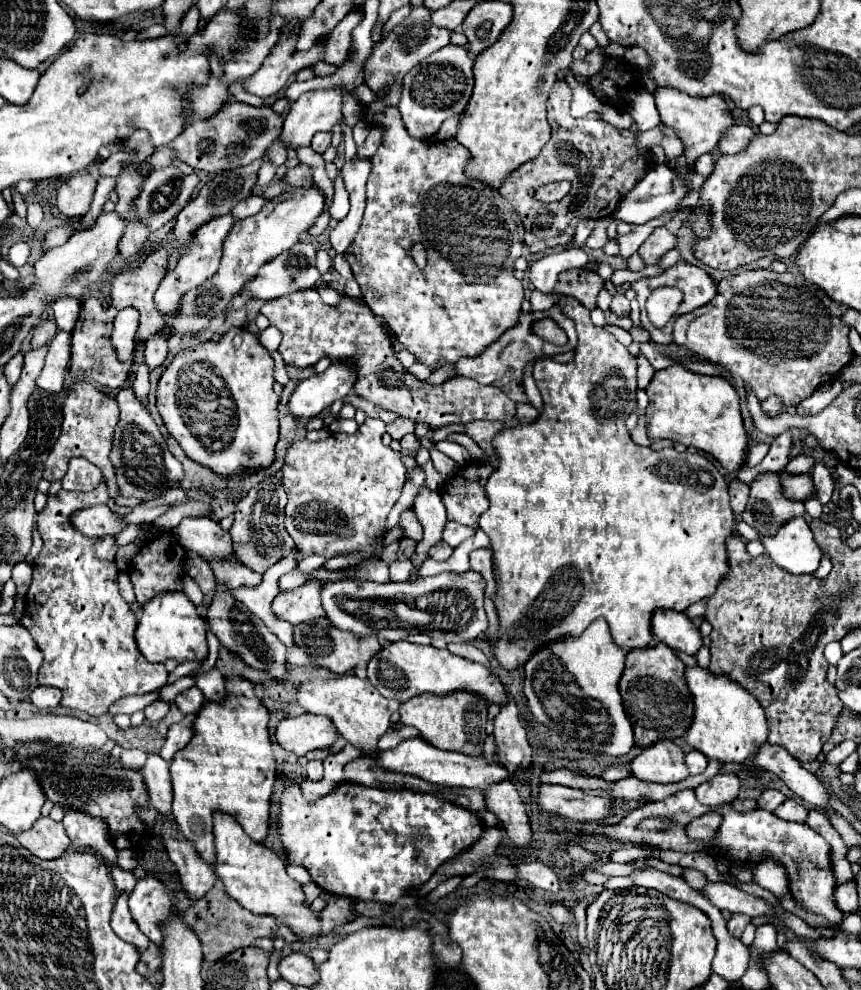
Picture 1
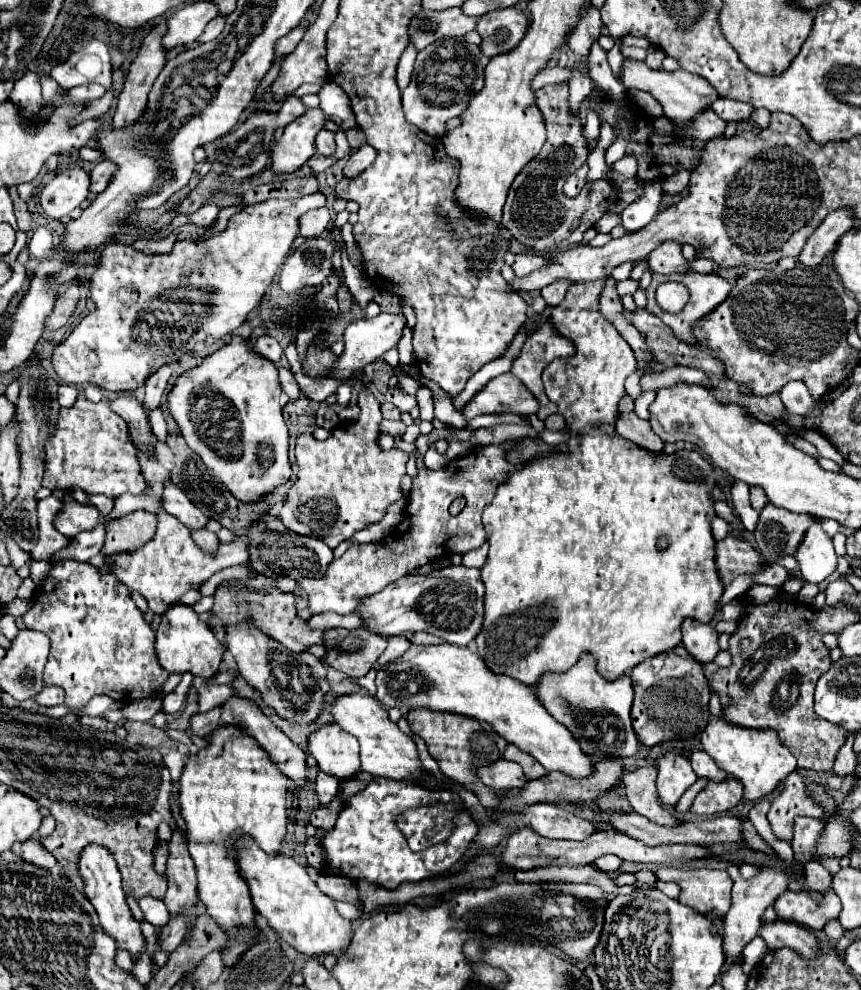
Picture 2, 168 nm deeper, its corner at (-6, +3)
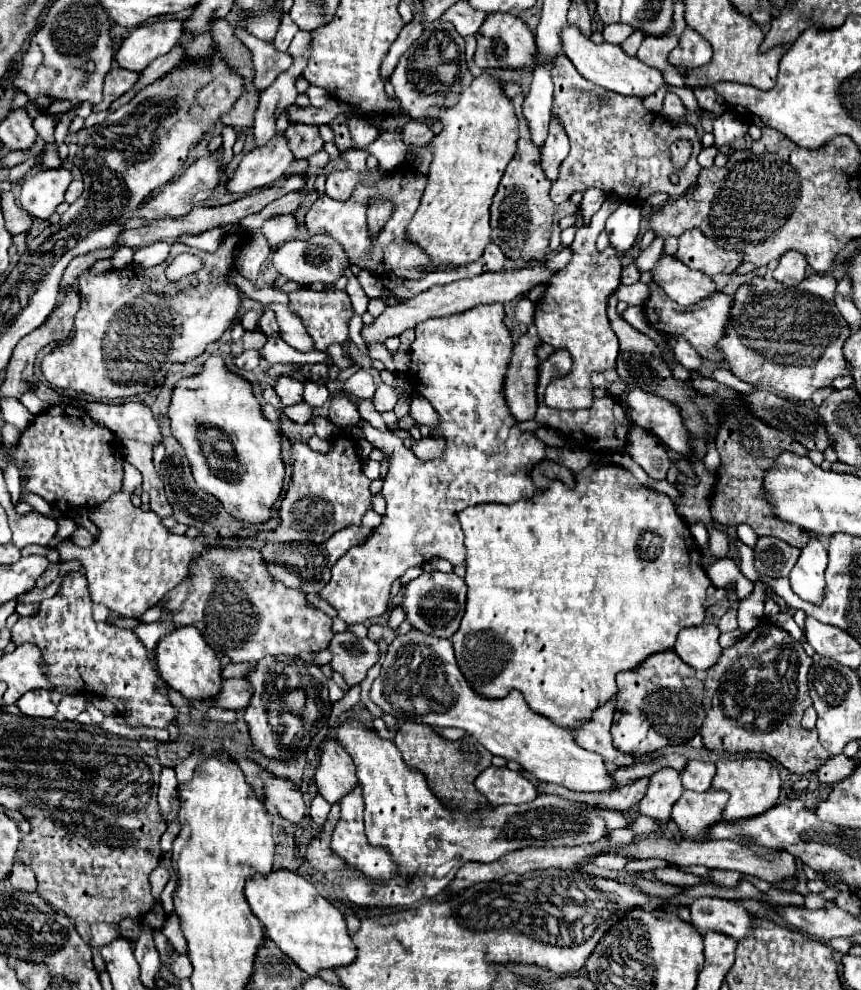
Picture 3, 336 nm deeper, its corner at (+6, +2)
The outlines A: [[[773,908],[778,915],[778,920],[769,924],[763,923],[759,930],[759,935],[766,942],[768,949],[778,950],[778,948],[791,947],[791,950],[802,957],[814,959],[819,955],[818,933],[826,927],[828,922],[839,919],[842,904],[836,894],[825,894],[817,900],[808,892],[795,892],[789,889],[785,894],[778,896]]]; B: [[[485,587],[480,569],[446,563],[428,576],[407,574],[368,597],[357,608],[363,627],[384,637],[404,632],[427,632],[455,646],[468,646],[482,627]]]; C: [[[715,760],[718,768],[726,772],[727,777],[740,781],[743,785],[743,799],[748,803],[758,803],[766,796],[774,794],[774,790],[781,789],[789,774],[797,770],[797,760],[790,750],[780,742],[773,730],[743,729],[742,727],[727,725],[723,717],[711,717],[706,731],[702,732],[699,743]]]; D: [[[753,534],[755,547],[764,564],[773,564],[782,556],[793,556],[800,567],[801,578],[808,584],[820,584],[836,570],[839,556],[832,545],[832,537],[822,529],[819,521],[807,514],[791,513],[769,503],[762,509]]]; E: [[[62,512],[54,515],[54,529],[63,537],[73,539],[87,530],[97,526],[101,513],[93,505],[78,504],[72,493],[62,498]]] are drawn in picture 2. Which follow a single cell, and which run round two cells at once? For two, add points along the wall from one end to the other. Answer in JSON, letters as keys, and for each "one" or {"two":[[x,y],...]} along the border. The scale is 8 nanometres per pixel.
{"A":{"two":[[778,918],[792,921],[818,932]]},"B":"one","C":"one","D":{"two":[[814,520],[805,531],[804,537],[794,556]]},"E":"one"}

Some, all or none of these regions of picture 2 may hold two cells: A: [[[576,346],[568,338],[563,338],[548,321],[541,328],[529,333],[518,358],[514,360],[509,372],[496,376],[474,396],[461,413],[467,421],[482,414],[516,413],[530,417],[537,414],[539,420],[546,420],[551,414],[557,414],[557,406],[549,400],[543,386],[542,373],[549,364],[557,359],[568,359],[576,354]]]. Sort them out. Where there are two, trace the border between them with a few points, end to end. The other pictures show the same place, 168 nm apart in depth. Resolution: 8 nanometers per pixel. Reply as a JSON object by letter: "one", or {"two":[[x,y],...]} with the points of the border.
{"A":{"two":[[508,372],[513,373],[537,399],[539,404],[537,413]]}}

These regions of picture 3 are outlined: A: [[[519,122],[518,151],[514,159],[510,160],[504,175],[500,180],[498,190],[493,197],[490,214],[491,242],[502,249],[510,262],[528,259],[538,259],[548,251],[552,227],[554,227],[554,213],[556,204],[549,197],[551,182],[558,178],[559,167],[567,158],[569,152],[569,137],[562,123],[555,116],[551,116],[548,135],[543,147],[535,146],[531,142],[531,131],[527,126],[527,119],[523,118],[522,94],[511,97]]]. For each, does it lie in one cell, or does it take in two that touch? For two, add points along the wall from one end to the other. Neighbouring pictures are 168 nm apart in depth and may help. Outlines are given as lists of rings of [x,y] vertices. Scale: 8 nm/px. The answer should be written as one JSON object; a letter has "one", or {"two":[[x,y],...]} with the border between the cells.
{"A":{"two":[[541,148],[542,172],[550,182]]}}

